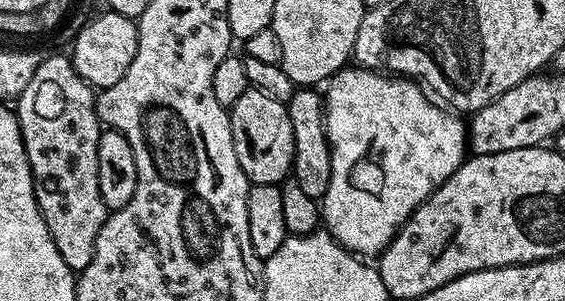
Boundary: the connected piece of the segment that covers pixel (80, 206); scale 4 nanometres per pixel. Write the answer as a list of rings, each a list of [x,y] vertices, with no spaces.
[[[63,55],[63,57],[44,56],[37,71],[33,71],[33,79],[29,79],[29,87],[25,87],[25,91],[21,91],[17,98],[21,139],[25,143],[33,175],[35,198],[45,219],[45,227],[49,227],[49,235],[53,235],[57,251],[61,251],[61,259],[65,259],[65,263],[73,271],[89,267],[89,259],[93,259],[95,254],[97,235],[109,216],[108,207],[101,199],[99,186],[97,143],[101,122],[95,110],[96,96],[96,90],[88,85],[85,79],[81,79],[81,75],[77,75],[70,56]]]

